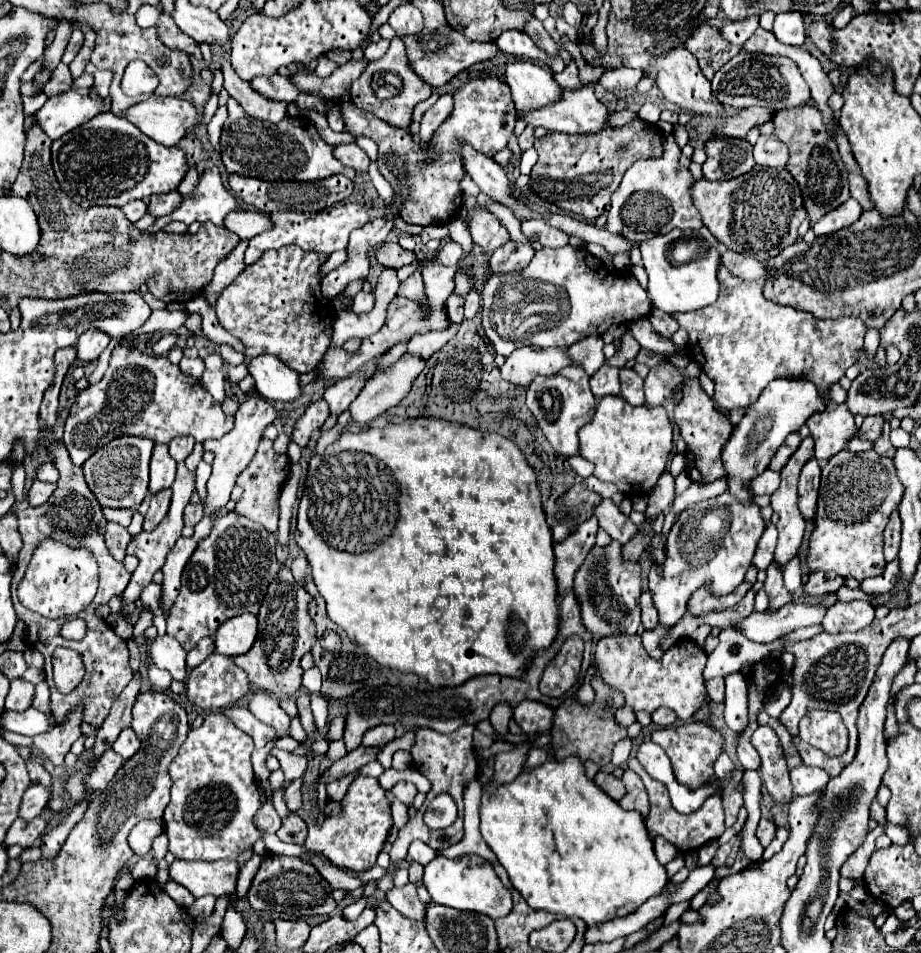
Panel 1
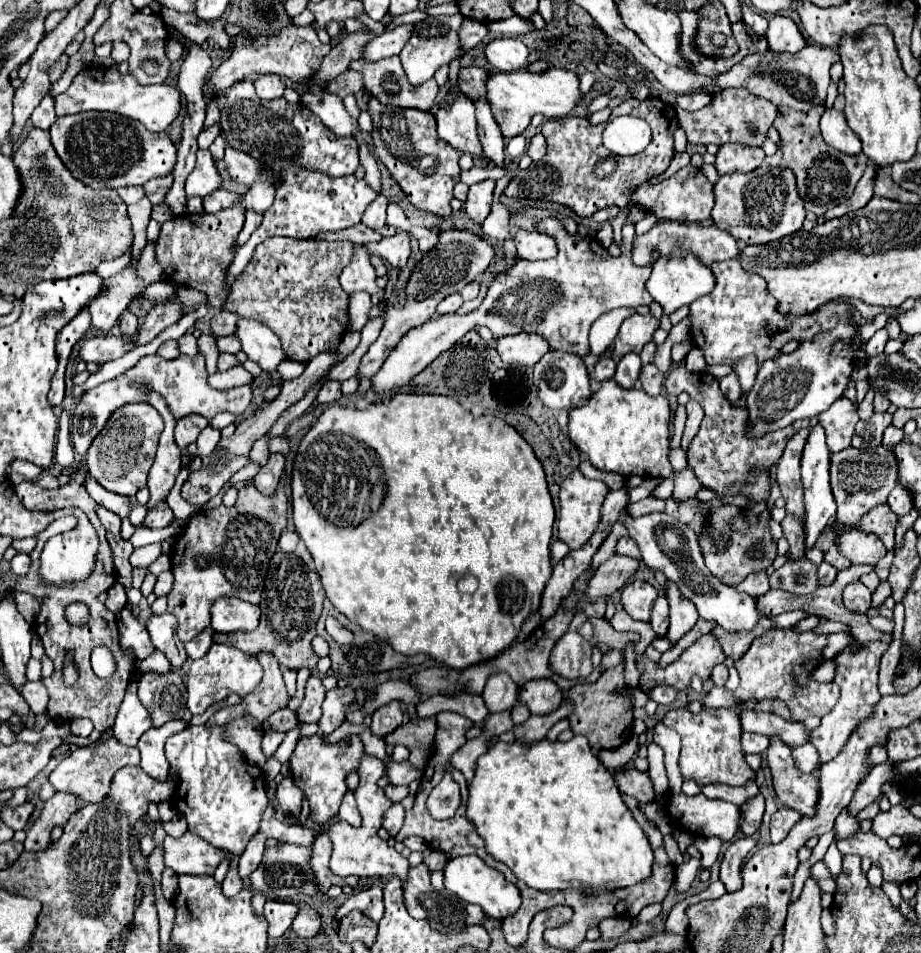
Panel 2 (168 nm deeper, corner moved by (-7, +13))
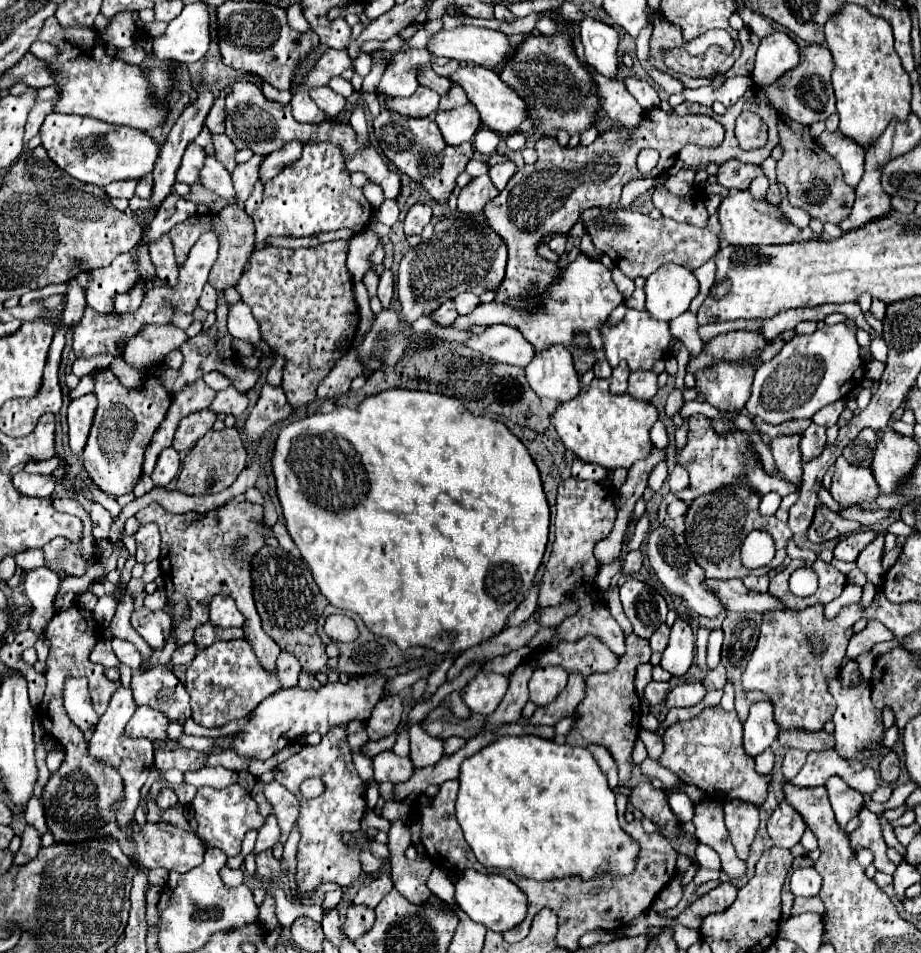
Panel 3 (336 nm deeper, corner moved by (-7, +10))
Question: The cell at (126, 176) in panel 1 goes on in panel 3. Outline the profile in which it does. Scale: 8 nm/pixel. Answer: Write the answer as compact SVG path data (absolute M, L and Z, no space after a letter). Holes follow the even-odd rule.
M51 112L43 126L41 126L41 144L47 150L47 156L69 176L95 184L105 186L117 180L141 178L153 172L155 160L159 156L159 146L151 140L151 136L143 134L141 130L109 124L93 118L83 116L69 116L69 114L55 114Z

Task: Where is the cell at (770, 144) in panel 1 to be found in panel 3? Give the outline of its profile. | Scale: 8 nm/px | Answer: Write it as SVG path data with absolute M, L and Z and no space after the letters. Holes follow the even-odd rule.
M762 175L753 180L749 190L754 199L760 200L765 198L768 188L769 188L769 180L766 176Z

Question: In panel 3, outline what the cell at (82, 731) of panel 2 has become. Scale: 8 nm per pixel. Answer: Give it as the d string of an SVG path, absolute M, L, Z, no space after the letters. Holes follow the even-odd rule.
M67 678L65 680L63 704L65 704L69 718L75 720L83 732L99 722L99 714L95 714L93 706L91 706L91 698L87 692L87 680Z

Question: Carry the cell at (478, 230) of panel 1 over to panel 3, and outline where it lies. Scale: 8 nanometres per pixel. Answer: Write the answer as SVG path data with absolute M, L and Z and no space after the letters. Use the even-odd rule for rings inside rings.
M487 174L471 178L471 182L465 188L461 188L461 194L457 198L459 200L457 208L465 214L479 214L483 210L483 206L489 200L493 200L497 194L499 194L499 190L493 186L493 182Z

